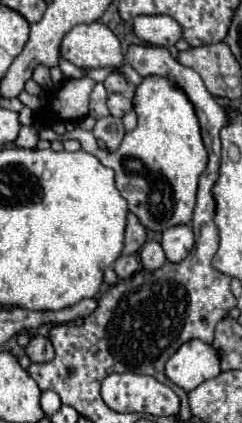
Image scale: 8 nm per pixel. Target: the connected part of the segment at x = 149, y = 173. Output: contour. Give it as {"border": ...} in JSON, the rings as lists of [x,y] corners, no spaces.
{"border":[[[146,77],[134,89],[132,101],[138,115],[138,125],[134,131],[124,135],[118,149],[100,149],[94,135],[78,125],[74,137],[82,143],[84,151],[96,155],[104,167],[114,169],[116,189],[128,201],[130,213],[134,213],[148,231],[162,233],[168,227],[188,225],[196,205],[198,179],[208,165],[208,153],[200,137],[194,107],[188,97],[164,77]]]}

